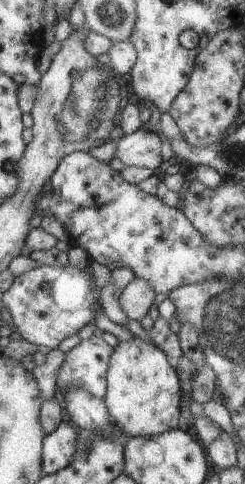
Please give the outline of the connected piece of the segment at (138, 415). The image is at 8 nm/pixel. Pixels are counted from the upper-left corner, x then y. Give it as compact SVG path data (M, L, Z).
M132 337L128 341L119 341L113 347L107 367L107 386L103 400L107 412L114 423L129 437L154 437L168 430L178 428L178 405L184 385L179 383L174 368L170 365L170 359L154 343L149 344L138 337Z

